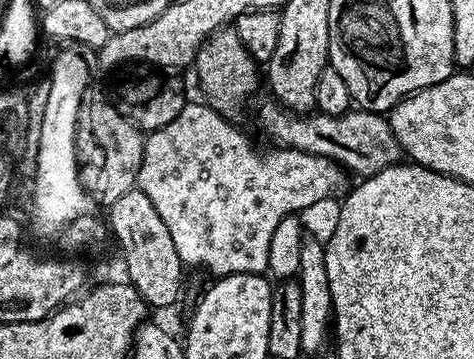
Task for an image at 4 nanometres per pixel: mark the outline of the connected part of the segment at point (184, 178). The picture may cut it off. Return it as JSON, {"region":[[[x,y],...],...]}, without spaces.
{"region":[[[186,103],[182,107],[182,111],[178,111],[178,115],[174,119],[170,119],[170,123],[166,123],[166,127],[153,129],[145,136],[148,138],[142,142],[144,154],[140,160],[140,170],[136,180],[138,188],[149,197],[151,203],[154,203],[155,210],[161,215],[162,221],[166,223],[166,228],[170,231],[174,249],[177,251],[178,259],[181,260],[182,265],[189,270],[190,268],[205,269],[206,272],[213,273],[211,276],[216,279],[228,277],[231,273],[263,274],[268,268],[270,238],[274,235],[274,227],[278,227],[278,223],[282,223],[284,217],[295,214],[304,209],[306,205],[315,203],[318,199],[333,196],[337,192],[335,189],[343,183],[344,175],[346,176],[345,170],[339,162],[322,155],[303,153],[301,150],[285,147],[274,147],[276,149],[270,150],[269,153],[260,154],[252,146],[251,139],[242,130],[235,129],[228,121],[231,120],[225,114],[216,112],[207,103],[201,103],[201,105]]]}

